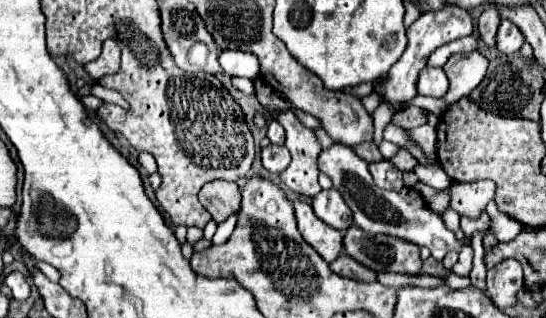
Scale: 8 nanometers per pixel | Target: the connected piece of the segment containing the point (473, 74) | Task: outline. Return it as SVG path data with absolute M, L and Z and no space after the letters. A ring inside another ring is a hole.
M453 54L443 66L449 78L449 90L443 98L435 100L427 110L441 116L449 104L455 104L459 98L469 96L471 90L479 86L487 72L487 58L483 54Z

